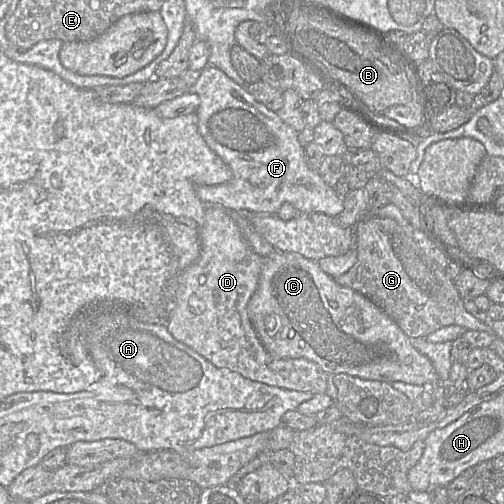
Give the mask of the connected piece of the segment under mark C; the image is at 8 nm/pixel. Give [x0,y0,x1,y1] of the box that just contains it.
[248,251,438,387]

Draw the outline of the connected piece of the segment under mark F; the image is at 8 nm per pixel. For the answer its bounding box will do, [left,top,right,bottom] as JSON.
[187,65,344,219]

